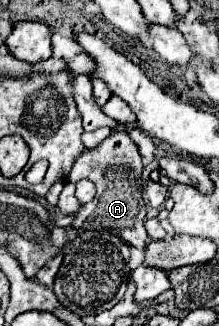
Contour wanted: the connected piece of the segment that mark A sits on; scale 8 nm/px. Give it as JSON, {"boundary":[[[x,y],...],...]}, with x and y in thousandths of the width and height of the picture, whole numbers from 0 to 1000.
{"boundary":[[[521,402],[493,426],[475,426],[438,457],[384,463],[329,512],[457,512],[457,567],[429,604],[429,629],[374,629],[365,653],[338,660],[338,702],[429,702],[429,709],[502,709],[566,733],[584,752],[667,764],[676,721],[658,702],[667,672],[667,623],[648,610],[648,488],[630,451],[584,420],[584,408]]]}

